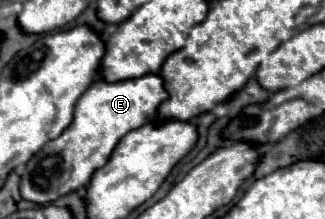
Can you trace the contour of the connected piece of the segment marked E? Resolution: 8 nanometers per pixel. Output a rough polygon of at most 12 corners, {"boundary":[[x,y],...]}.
{"boundary":[[158,73],[96,79],[24,167],[20,193],[82,189],[166,99]]}

